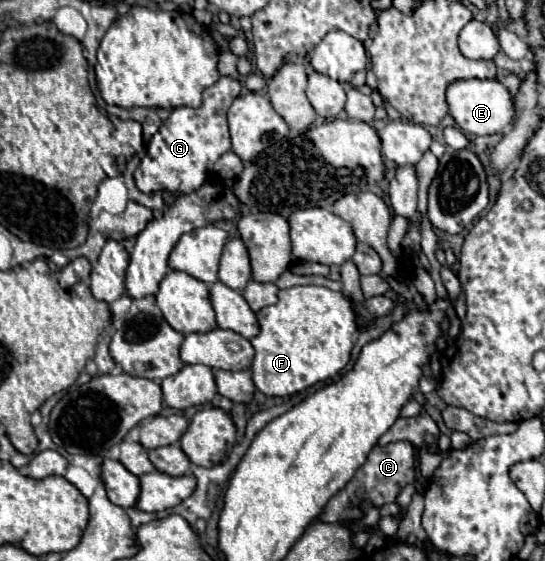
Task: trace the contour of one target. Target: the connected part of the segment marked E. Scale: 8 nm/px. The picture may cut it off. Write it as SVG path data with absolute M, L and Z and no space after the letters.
M497 79L455 81L447 89L447 103L449 103L451 115L457 121L457 125L465 133L471 133L471 135L495 135L495 133L501 133L515 119L515 107L513 107L513 101L511 101L511 93Z

